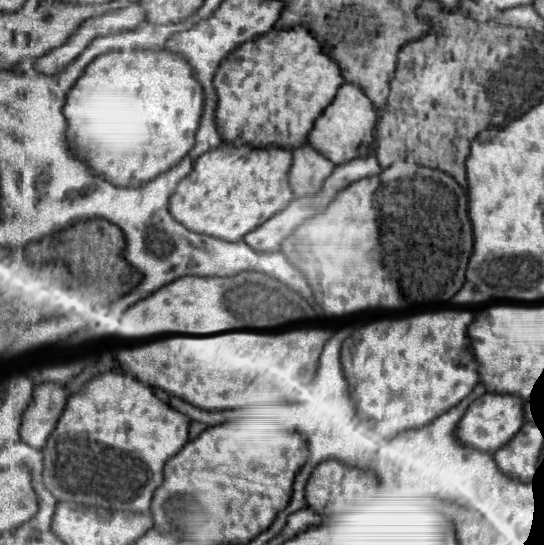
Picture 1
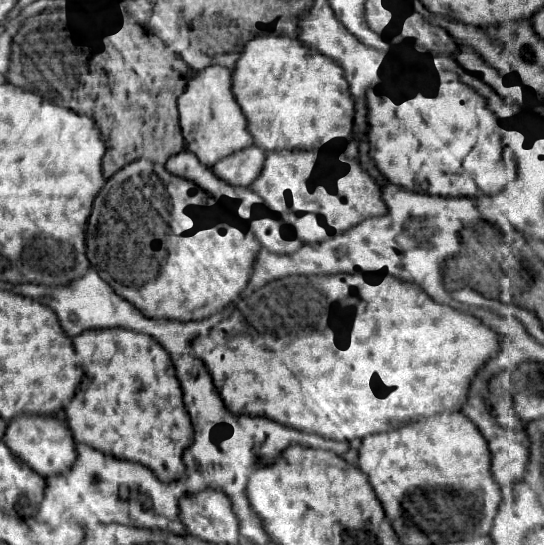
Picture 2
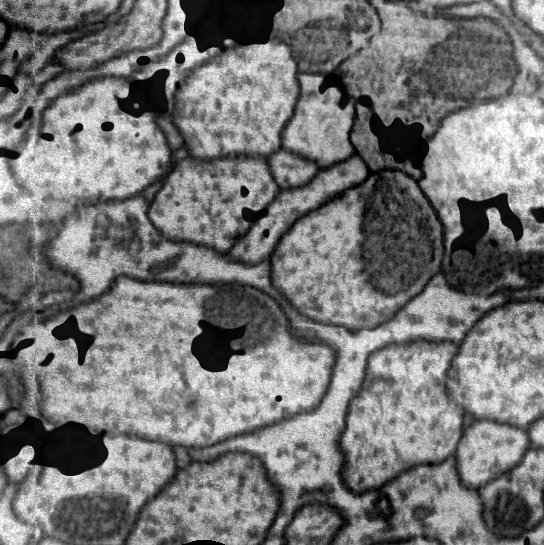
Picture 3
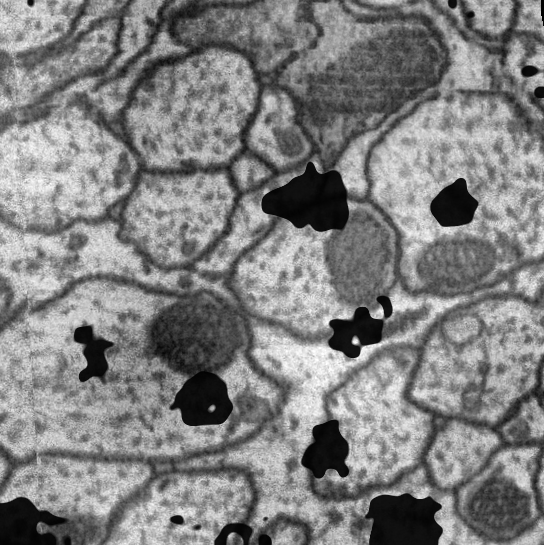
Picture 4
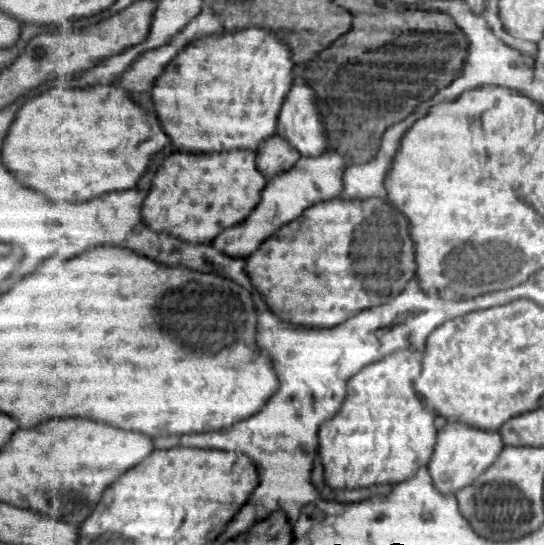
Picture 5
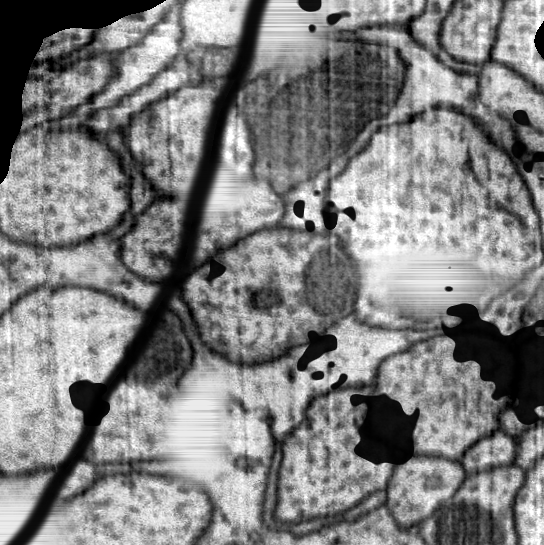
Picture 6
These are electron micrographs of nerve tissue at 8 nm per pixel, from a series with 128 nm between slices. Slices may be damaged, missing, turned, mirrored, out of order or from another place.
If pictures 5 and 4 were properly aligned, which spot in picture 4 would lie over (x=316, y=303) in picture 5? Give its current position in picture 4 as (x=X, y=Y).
(x=287, y=323)

